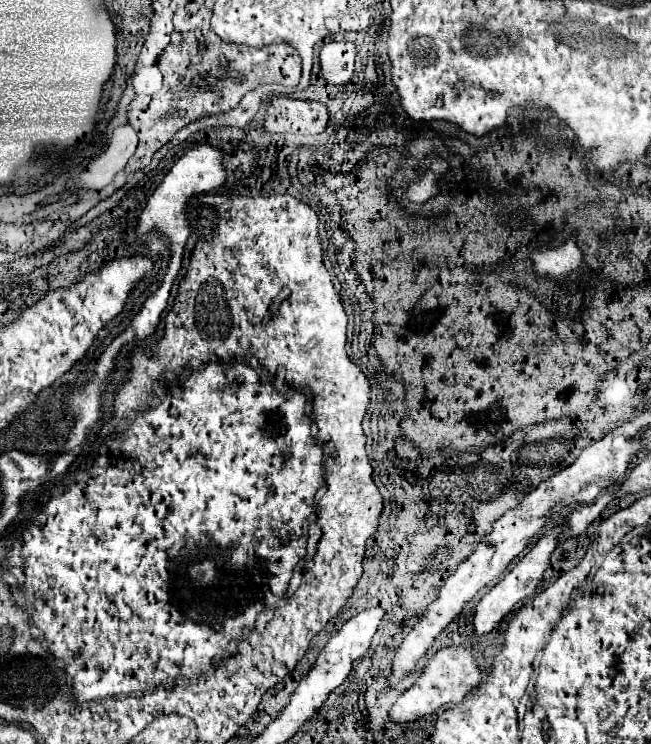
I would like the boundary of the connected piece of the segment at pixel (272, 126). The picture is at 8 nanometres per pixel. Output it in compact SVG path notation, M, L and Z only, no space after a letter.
M273 96L267 104L263 130L277 134L321 134L329 124L325 104Z

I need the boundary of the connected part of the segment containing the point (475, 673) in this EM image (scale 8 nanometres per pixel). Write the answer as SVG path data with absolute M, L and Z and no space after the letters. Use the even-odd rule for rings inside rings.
M463 644L447 646L447 648L439 650L429 660L425 670L415 680L415 684L411 688L407 688L401 696L397 696L397 702L391 706L391 712L389 712L391 720L395 720L395 722L411 722L413 724L423 716L435 714L443 704L455 702L457 696L465 698L467 692L477 688L477 684L481 682L481 676L483 676L483 672L479 668L479 662L475 662L471 648L465 648Z

